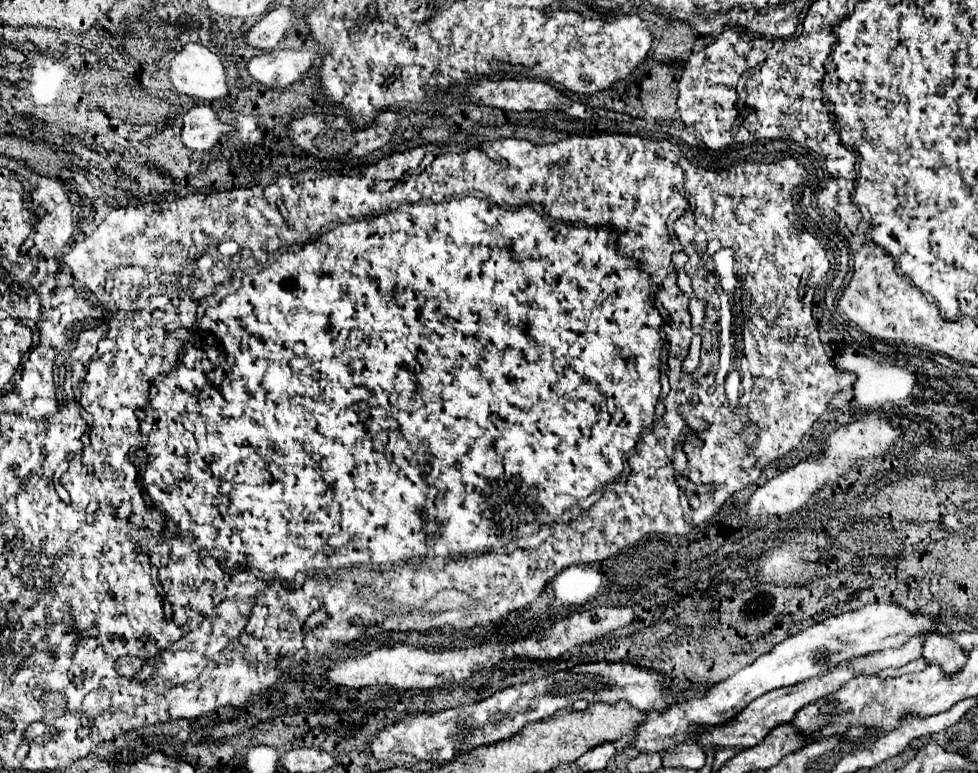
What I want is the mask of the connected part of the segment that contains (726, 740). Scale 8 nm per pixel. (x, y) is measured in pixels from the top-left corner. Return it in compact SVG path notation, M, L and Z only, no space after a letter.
M836 668L832 674L810 678L806 682L796 684L796 686L786 686L786 688L778 688L774 692L766 692L764 696L752 700L752 704L748 704L748 708L744 708L744 712L740 712L734 720L702 732L698 736L698 744L702 748L714 748L714 746L750 748L750 746L756 746L756 744L760 744L760 740L764 740L764 736L768 736L768 732L772 728L790 722L792 716L796 716L796 712L800 708L804 708L806 704L812 704L824 696L830 696L832 692L840 690L840 686L844 686L844 682L848 682L850 678L852 678L852 672L848 672L848 668Z

